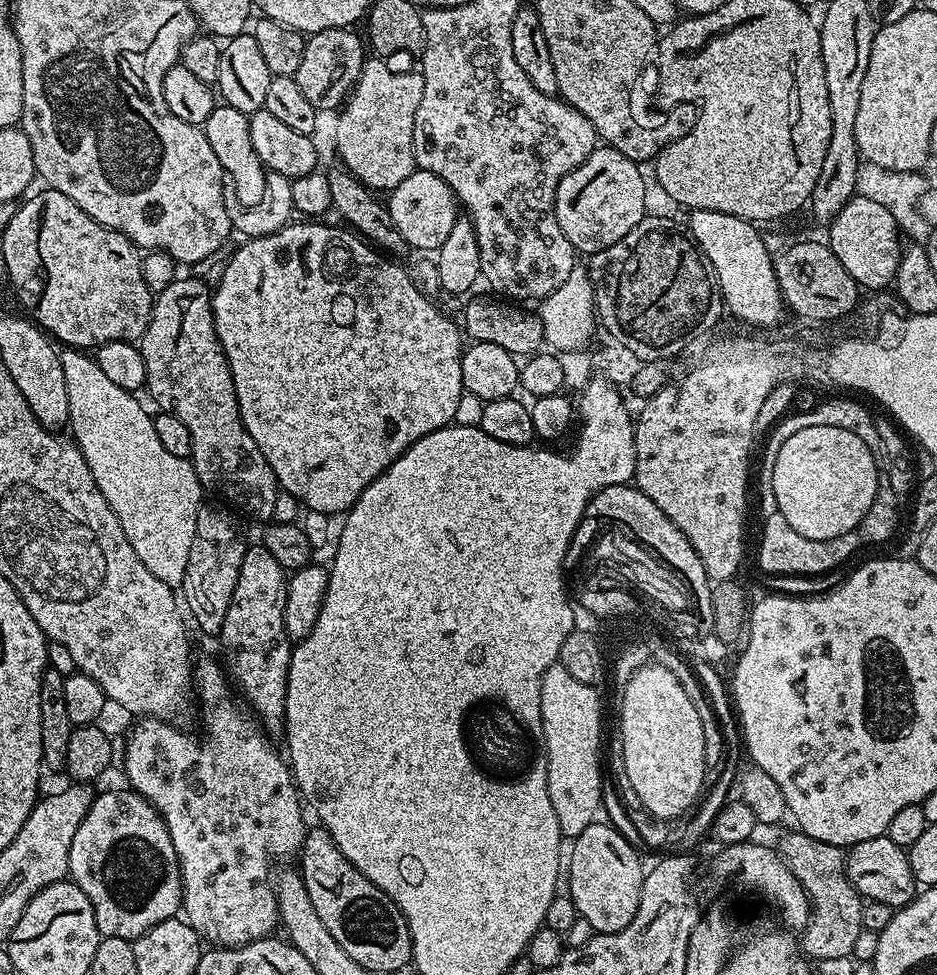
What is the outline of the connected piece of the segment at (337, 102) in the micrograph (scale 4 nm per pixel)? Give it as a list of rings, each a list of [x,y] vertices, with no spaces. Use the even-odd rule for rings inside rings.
[[[351,27],[331,28],[311,33],[304,41],[302,66],[298,66],[295,77],[302,94],[317,110],[324,108],[339,109],[347,100],[349,92],[356,84],[360,71],[364,69],[366,44]]]

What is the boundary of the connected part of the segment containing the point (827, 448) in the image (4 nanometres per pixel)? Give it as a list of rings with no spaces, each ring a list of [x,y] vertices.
[[[806,426],[806,430],[798,430],[798,434],[790,434],[786,442],[782,442],[782,450],[778,450],[778,458],[774,458],[774,478],[770,481],[772,496],[776,499],[775,511],[785,518],[788,525],[802,538],[807,540],[829,540],[838,538],[858,522],[870,510],[870,502],[874,502],[877,488],[881,487],[882,476],[876,473],[878,461],[872,451],[858,438],[858,434],[850,434],[850,430],[838,430],[838,426]]]

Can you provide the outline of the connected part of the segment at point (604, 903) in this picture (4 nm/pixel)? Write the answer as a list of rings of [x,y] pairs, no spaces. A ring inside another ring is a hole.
[[[594,822],[590,826],[586,826],[586,830],[582,830],[582,834],[578,834],[572,841],[572,857],[567,857],[566,860],[566,884],[568,880],[568,888],[566,888],[566,895],[570,897],[570,899],[574,902],[574,906],[576,907],[576,915],[582,919],[590,922],[591,926],[593,926],[593,930],[596,934],[607,934],[609,932],[621,932],[623,928],[626,926],[630,926],[634,923],[636,919],[636,911],[638,910],[638,906],[640,905],[640,895],[642,894],[642,890],[646,886],[646,875],[642,870],[642,866],[640,865],[642,856],[641,853],[636,853],[637,849],[623,836],[622,833],[617,830],[617,828],[613,827],[612,824],[608,822]]]

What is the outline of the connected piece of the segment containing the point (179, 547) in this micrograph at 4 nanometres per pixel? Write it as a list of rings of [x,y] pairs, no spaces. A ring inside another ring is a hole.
[[[64,350],[60,352],[60,361],[62,374],[66,374],[66,394],[70,398],[70,436],[86,458],[86,466],[90,466],[90,474],[94,474],[94,482],[98,482],[102,498],[110,502],[110,510],[114,510],[118,522],[122,522],[122,530],[126,530],[126,538],[130,538],[146,570],[150,570],[154,578],[162,578],[162,582],[180,586],[186,566],[194,555],[195,522],[202,505],[200,479],[191,459],[178,458],[178,454],[170,454],[163,448],[158,439],[158,430],[154,430],[153,417],[148,416],[147,410],[136,401],[133,393],[122,390],[122,386],[106,378],[91,355],[80,350]]]

